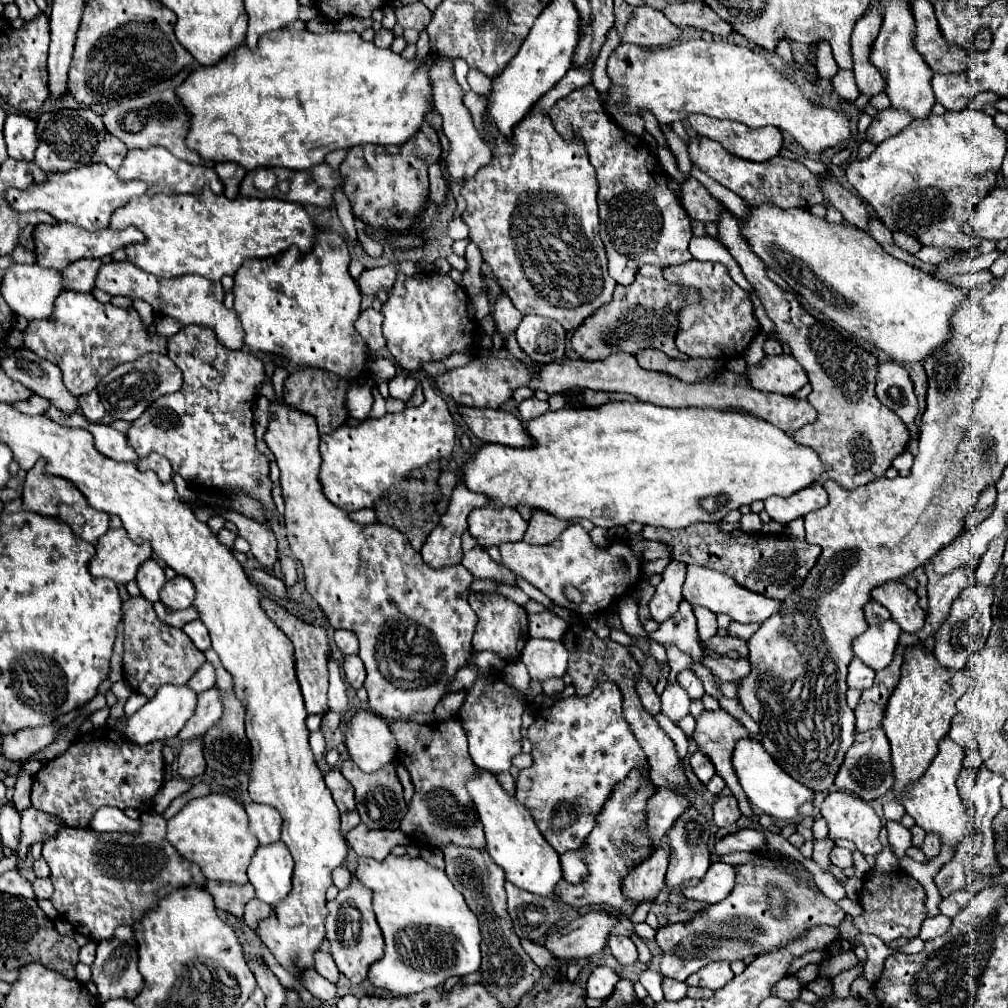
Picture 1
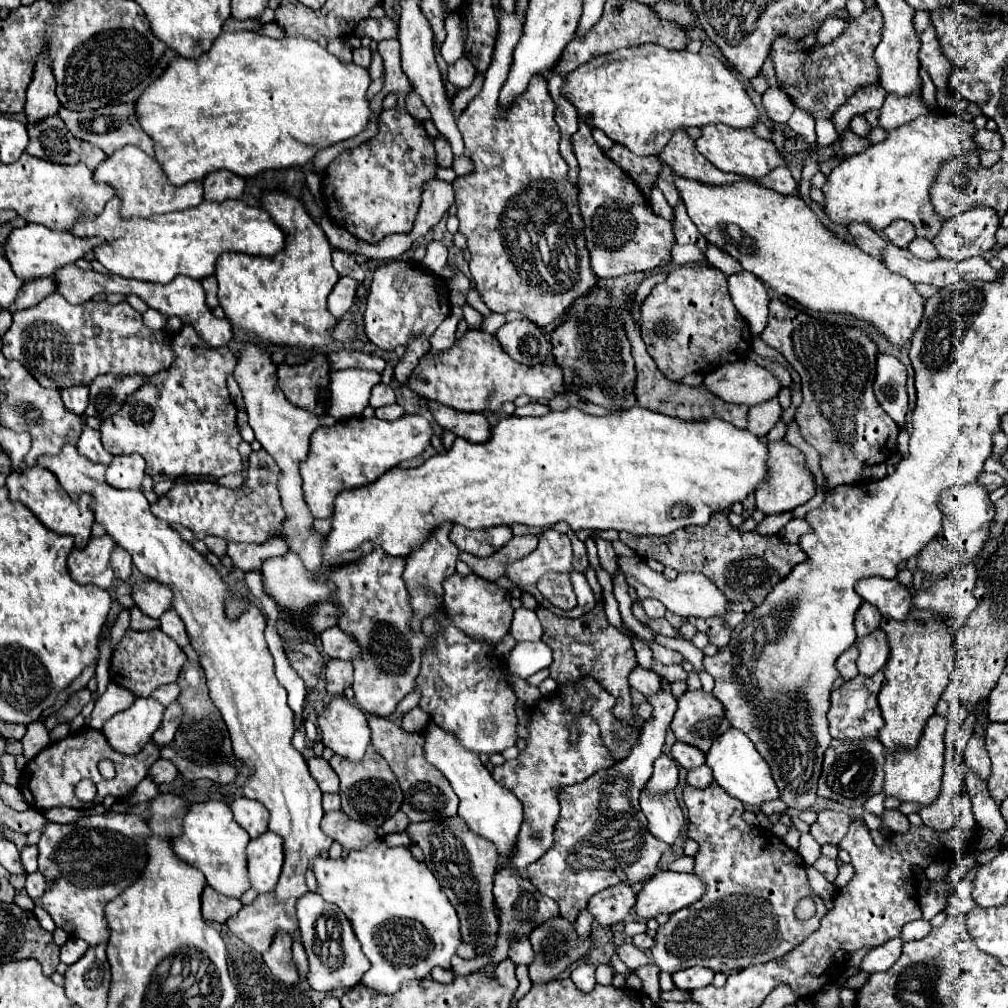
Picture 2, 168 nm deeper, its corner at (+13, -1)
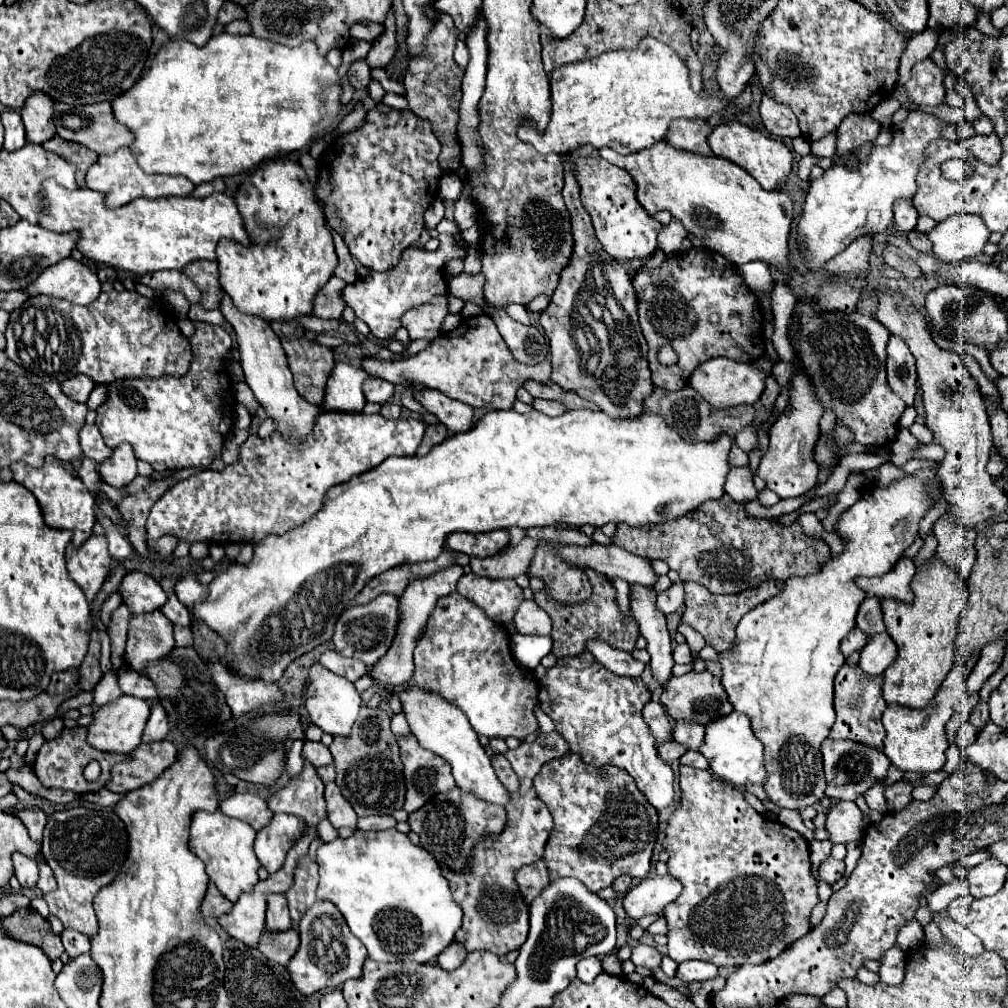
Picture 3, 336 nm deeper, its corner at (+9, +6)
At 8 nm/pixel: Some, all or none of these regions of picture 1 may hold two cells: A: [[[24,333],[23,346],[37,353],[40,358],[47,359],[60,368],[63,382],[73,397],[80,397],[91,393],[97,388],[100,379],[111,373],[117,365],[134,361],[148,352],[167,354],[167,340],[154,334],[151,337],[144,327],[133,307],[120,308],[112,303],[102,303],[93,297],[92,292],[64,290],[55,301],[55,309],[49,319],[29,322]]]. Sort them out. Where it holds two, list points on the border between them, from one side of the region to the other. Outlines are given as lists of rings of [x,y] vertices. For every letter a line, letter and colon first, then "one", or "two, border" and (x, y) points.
A: one

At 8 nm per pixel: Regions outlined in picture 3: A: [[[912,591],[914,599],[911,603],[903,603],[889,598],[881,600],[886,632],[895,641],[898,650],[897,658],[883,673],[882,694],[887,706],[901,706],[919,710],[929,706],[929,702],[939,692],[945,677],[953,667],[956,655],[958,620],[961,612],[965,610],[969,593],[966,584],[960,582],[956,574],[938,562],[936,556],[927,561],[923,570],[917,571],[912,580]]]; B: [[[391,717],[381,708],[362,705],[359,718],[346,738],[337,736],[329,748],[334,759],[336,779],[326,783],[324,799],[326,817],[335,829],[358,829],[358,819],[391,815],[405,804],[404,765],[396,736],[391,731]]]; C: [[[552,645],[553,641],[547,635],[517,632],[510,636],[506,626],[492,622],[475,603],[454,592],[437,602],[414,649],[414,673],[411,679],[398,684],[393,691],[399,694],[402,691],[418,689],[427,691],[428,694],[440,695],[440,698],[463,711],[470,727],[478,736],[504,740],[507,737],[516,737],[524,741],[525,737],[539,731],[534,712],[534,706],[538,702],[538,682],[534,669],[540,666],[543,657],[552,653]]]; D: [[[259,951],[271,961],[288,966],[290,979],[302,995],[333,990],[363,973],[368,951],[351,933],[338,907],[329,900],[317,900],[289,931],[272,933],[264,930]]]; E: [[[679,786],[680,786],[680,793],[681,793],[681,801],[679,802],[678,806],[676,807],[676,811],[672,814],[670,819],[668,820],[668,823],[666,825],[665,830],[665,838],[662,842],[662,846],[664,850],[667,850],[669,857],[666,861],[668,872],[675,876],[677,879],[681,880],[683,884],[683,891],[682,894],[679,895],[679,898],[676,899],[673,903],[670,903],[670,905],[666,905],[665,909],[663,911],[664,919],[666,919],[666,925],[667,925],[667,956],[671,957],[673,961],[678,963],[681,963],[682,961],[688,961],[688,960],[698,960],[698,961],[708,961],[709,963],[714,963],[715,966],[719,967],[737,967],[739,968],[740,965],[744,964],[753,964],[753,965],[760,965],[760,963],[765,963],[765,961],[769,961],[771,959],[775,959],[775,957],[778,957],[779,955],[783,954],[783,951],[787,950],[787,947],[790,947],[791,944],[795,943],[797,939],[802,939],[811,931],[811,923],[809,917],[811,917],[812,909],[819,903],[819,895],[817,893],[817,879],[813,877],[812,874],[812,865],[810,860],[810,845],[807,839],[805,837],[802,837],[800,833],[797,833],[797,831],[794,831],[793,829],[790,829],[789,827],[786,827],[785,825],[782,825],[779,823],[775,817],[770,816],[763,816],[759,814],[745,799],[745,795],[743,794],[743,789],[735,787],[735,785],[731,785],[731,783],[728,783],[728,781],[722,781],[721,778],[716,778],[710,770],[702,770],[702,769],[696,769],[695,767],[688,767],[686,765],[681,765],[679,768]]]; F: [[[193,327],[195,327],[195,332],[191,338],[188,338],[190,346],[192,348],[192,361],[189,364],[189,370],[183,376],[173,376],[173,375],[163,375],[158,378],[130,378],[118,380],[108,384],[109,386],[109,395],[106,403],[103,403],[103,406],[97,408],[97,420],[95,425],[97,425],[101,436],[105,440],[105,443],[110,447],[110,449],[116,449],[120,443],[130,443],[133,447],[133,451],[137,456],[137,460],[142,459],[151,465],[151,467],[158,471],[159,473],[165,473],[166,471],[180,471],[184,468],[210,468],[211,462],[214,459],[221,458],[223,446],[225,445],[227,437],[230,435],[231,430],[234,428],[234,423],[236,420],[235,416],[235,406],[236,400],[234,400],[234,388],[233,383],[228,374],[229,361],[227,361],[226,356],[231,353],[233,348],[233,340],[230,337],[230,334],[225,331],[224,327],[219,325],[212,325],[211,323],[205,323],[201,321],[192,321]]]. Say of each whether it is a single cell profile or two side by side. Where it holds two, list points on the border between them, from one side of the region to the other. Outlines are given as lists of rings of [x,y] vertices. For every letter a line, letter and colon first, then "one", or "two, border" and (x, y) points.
A: one
B: two, border (334, 781), (342, 796), (359, 817)
C: two, border (510, 636), (509, 642), (512, 657), (525, 669), (533, 672)
D: two, border (296, 926), (299, 933), (299, 946), (287, 963), (288, 965)
E: one
F: one

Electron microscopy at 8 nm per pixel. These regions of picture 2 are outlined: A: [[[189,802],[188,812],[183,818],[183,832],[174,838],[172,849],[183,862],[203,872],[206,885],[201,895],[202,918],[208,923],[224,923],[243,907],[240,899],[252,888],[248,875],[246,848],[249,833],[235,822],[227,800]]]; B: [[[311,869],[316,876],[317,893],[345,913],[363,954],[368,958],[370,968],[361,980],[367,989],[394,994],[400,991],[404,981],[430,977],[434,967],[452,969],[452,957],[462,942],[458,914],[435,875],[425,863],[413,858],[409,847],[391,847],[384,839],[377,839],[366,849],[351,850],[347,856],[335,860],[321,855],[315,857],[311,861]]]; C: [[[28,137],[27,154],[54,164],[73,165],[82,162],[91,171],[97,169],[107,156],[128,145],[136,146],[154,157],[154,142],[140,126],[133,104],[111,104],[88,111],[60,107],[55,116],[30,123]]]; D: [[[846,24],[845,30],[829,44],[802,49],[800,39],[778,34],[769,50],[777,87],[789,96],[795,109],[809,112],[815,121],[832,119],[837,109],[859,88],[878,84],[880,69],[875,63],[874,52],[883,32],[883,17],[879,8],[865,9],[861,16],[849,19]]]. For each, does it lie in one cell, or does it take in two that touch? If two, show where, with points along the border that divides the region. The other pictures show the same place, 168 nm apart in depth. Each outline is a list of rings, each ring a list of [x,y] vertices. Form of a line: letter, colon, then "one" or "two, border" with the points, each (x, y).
A: two, border (206, 885), (210, 885), (219, 893), (228, 897), (235, 897), (239, 900)
B: one
C: two, border (56, 115), (62, 120), (64, 126), (72, 135), (97, 145), (107, 155)
D: one

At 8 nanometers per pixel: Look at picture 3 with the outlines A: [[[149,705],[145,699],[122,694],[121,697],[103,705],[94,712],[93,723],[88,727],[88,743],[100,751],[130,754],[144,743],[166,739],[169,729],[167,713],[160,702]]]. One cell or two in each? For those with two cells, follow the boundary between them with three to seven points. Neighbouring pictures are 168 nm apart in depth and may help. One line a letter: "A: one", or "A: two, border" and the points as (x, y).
A: two, border (151, 707), (149, 717), (142, 732), (141, 737), (143, 741)

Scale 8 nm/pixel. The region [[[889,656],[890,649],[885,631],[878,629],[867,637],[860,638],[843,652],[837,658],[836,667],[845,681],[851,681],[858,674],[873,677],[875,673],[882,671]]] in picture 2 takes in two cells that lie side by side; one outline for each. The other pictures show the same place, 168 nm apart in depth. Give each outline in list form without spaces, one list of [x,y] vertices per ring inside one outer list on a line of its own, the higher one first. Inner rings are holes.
[[[878,629],[872,631],[867,637],[857,640],[859,657],[856,666],[858,674],[873,677],[882,671],[883,666],[890,656],[889,643],[885,631]]]
[[[856,642],[852,647],[849,647],[847,651],[843,652],[839,658],[837,658],[837,671],[839,671],[839,675],[845,681],[851,681],[852,678],[858,676],[858,668],[856,666],[858,657],[859,650],[858,643]]]

